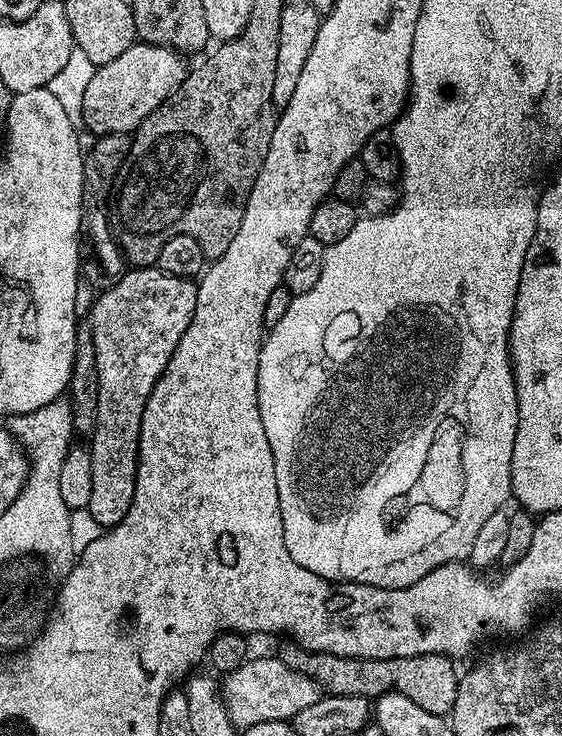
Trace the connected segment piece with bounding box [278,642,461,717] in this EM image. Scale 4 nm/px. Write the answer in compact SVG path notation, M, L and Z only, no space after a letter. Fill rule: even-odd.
M285 643L285 648L278 652L278 659L290 666L290 670L306 674L329 696L354 694L379 698L388 692L397 692L410 702L422 706L425 713L447 717L454 706L458 694L461 673L451 659L438 654L422 654L410 658L382 658L381 660L359 660L349 656L336 656L332 652L311 652L299 644Z

